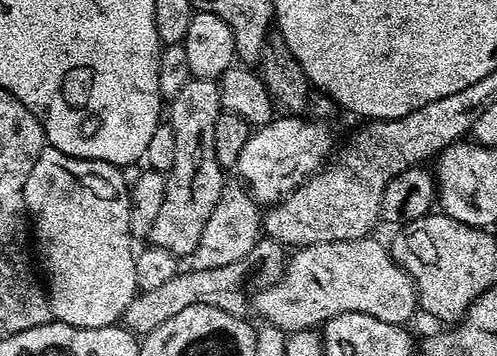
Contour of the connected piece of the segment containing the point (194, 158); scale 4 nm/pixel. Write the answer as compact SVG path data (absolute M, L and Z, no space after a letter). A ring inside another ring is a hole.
M191 77L170 99L170 106L170 125L178 153L174 155L174 168L166 174L166 200L162 200L162 208L154 220L150 242L171 254L190 256L198 248L202 228L206 228L206 220L210 220L210 212L214 212L214 204L218 204L226 181L225 167L218 164L218 156L214 154L214 124L218 124L222 112L220 87L211 78Z

